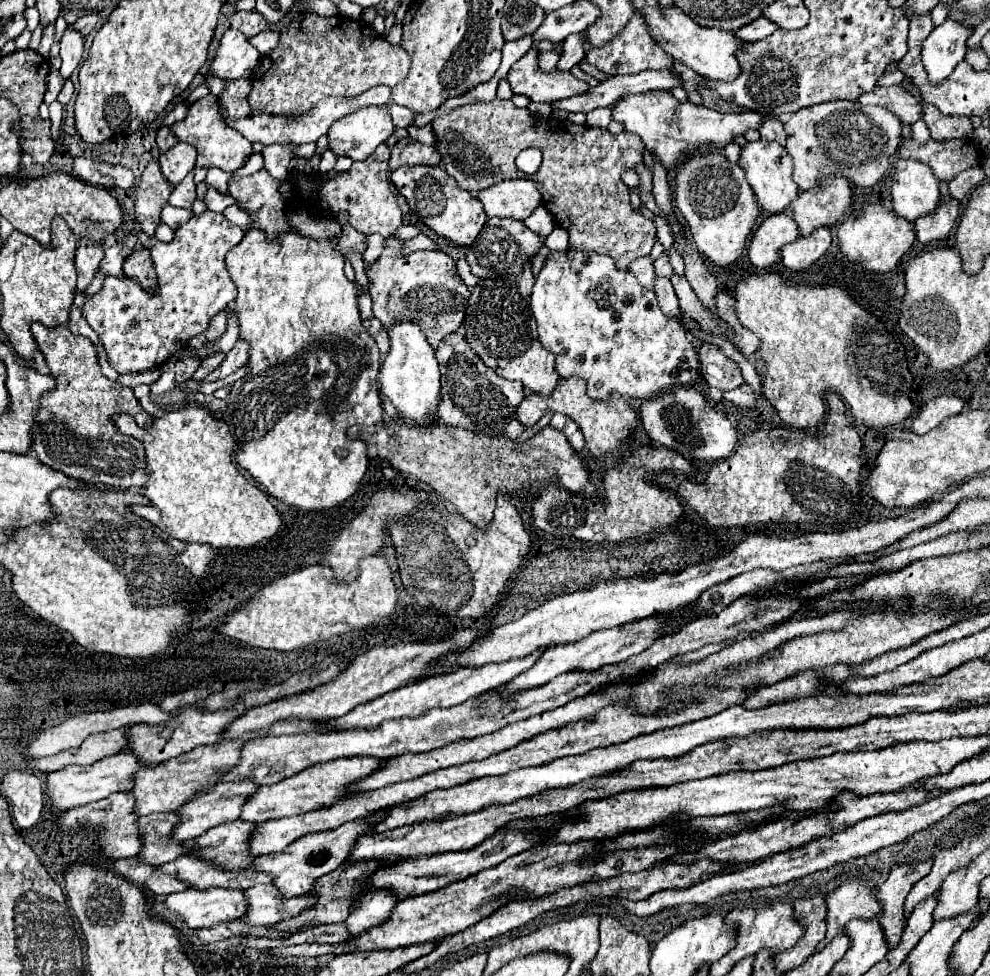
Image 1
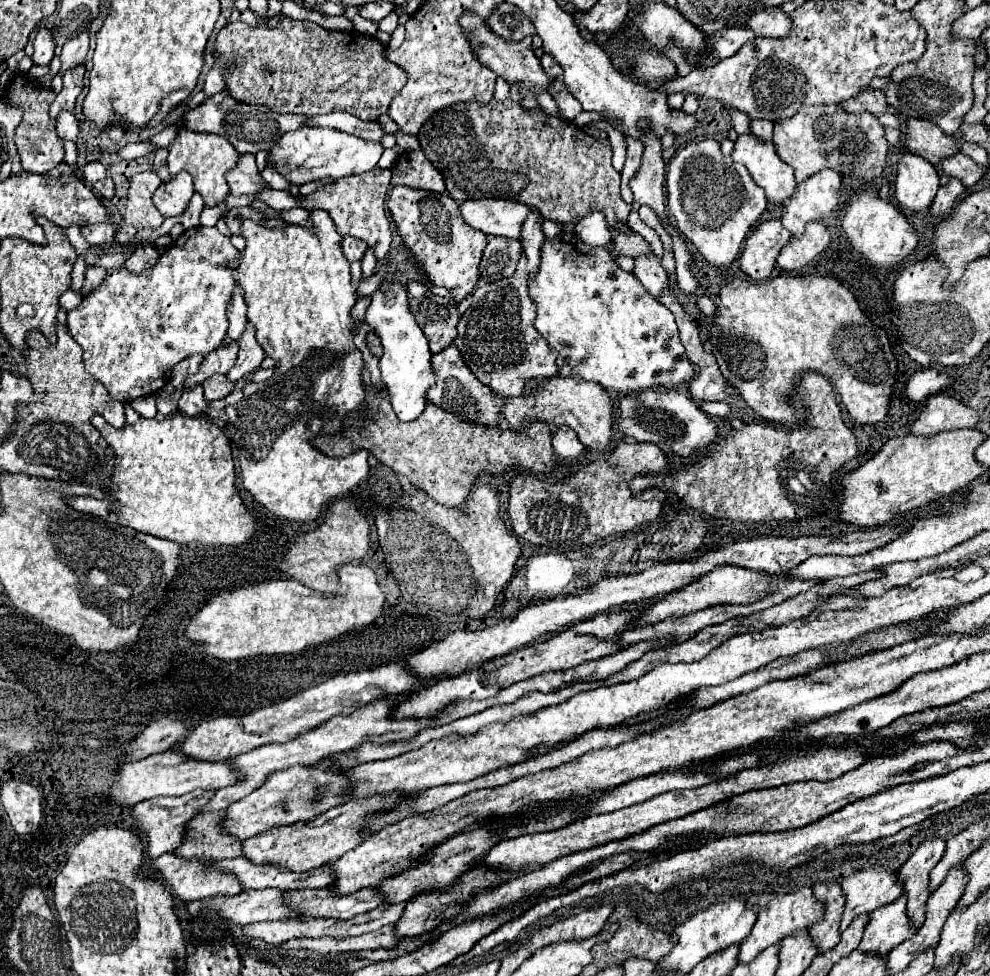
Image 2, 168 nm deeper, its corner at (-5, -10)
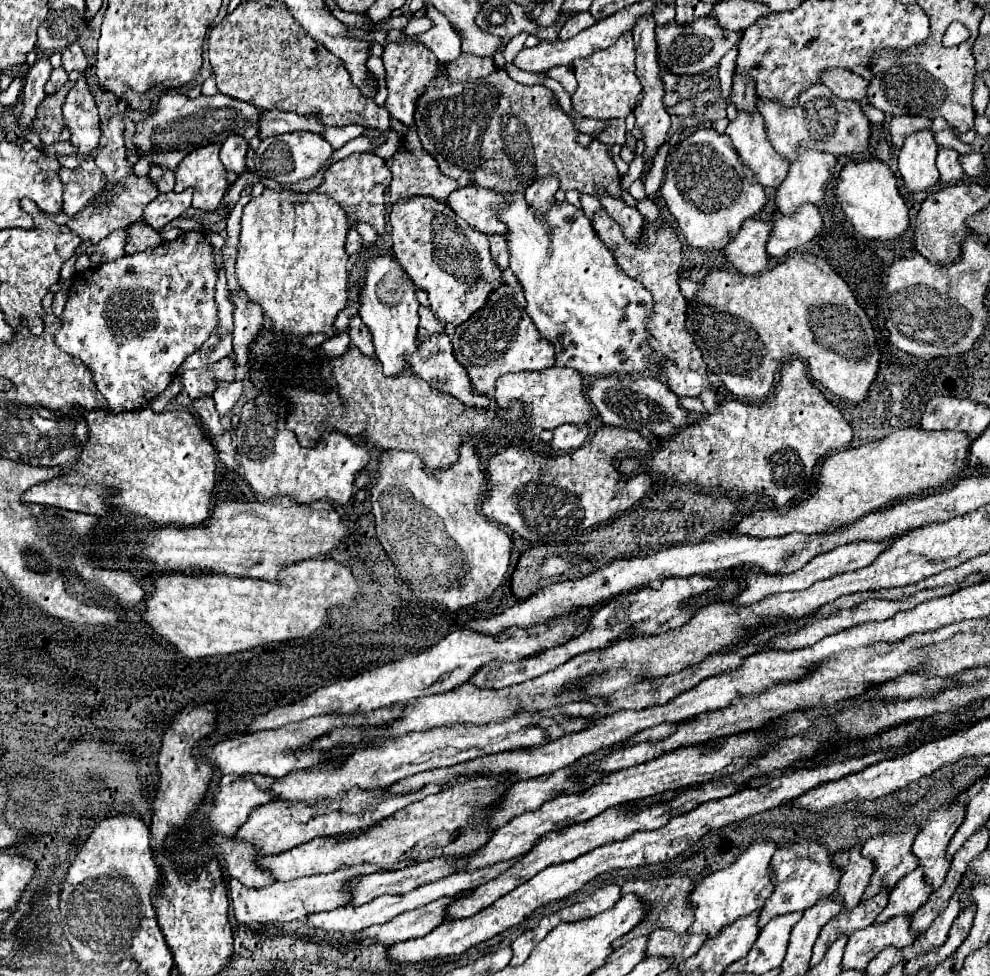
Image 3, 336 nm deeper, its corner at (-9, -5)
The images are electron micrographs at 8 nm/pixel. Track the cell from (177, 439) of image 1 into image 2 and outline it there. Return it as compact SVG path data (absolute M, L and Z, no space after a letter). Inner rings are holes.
M96 414L92 424L118 456L108 490L112 498L68 498L66 502L74 510L178 542L180 546L242 546L254 538L258 520L234 488L236 470L230 442L222 428L206 416L174 414L160 422L156 418L140 418L136 424L116 430Z

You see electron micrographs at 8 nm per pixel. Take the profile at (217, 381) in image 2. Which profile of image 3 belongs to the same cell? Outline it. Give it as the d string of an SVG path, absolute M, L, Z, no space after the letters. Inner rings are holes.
M220 381L218 389L212 395L214 403L216 403L216 411L220 415L226 415L236 405L240 395L242 395L242 381L232 381L232 383Z

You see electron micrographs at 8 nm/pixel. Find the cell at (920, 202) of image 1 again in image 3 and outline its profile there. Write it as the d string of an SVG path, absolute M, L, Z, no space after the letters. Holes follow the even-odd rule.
M920 131L906 137L898 153L898 171L908 191L924 191L940 179L936 153L938 145L932 131Z

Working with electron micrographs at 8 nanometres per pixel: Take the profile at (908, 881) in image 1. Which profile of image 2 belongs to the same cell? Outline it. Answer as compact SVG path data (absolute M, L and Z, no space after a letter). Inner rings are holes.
M928 840L924 842L900 868L898 880L902 882L904 894L908 898L906 916L912 926L920 928L924 922L924 904L930 896L928 890L928 874L938 864L946 848L944 840Z

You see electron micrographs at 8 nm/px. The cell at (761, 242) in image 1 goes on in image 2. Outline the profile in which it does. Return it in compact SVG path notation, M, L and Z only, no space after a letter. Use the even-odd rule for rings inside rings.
M780 220L762 222L746 240L746 246L738 258L742 272L754 280L766 280L774 266L780 250L790 242L792 234L782 226Z

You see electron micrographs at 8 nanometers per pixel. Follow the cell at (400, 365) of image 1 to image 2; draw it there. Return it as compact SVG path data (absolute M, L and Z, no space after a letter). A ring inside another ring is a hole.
M398 280L384 282L382 288L372 294L372 304L366 310L366 322L374 328L384 346L384 356L380 358L380 372L390 396L390 404L400 420L412 422L424 412L428 404L426 392L434 386L436 372L432 370L432 352L428 348L428 342L408 310L408 296L404 284L400 284Z

